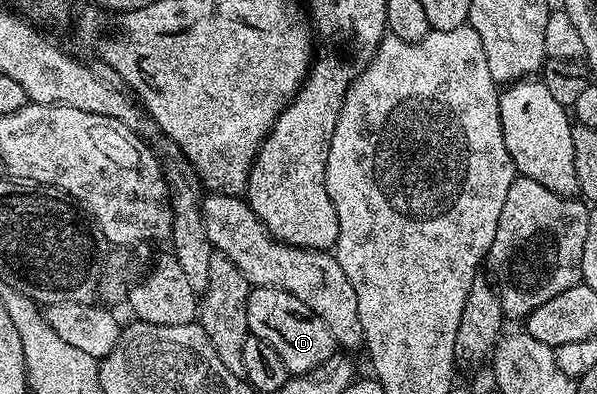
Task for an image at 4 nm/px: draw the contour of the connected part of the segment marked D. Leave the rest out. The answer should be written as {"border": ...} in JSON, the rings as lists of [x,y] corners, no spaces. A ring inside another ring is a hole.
{"border":[[[271,286],[253,287],[247,297],[247,322],[249,333],[271,345],[280,354],[291,375],[321,371],[335,357],[336,343],[332,332],[328,332],[328,324],[324,324],[324,320],[320,320],[308,304],[300,304],[296,296],[283,290]]]}

